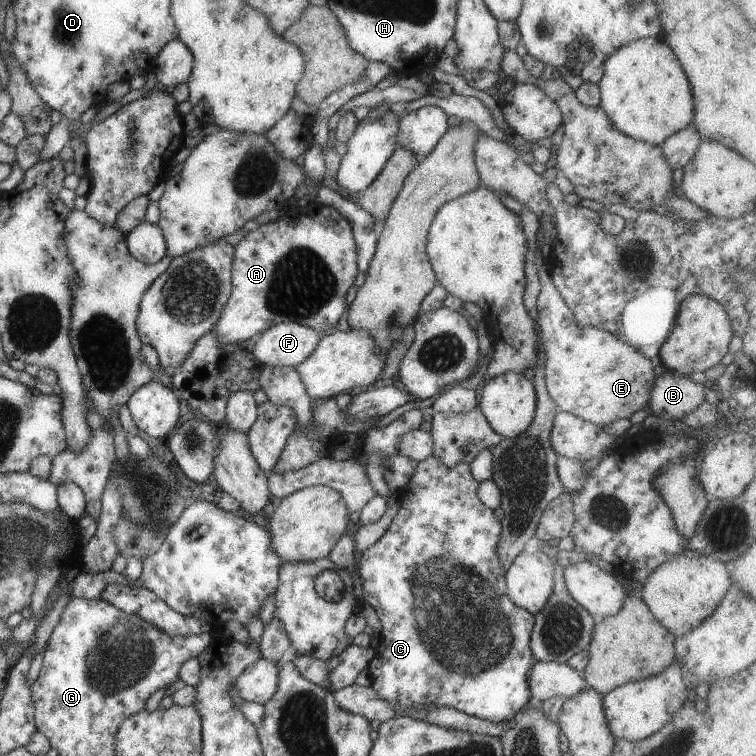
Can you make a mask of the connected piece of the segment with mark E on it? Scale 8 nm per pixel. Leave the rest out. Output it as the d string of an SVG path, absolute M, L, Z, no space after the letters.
M544 261L536 268L541 286L537 324L545 349L545 384L551 400L561 411L602 428L647 409L656 363L608 332L595 327L579 328L551 280L548 264Z

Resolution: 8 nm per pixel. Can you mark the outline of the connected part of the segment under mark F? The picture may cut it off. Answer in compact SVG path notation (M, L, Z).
M275 323L260 334L252 353L262 366L296 367L321 342L316 330L299 323Z

